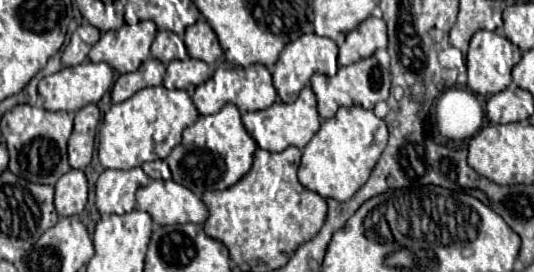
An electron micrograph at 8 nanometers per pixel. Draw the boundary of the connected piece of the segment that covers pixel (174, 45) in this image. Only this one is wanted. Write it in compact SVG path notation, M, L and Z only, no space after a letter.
M163 29L157 33L151 45L151 55L159 59L163 65L169 65L175 59L183 60L188 57L182 37Z

